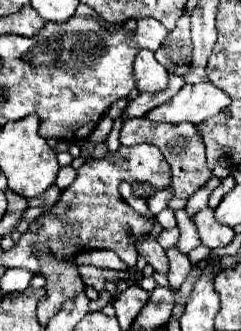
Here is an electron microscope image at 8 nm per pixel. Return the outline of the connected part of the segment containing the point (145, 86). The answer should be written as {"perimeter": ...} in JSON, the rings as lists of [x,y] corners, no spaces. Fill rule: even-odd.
{"perimeter":[[[141,50],[133,62],[135,88],[139,92],[161,92],[167,88],[167,70],[155,60],[151,50]]]}

